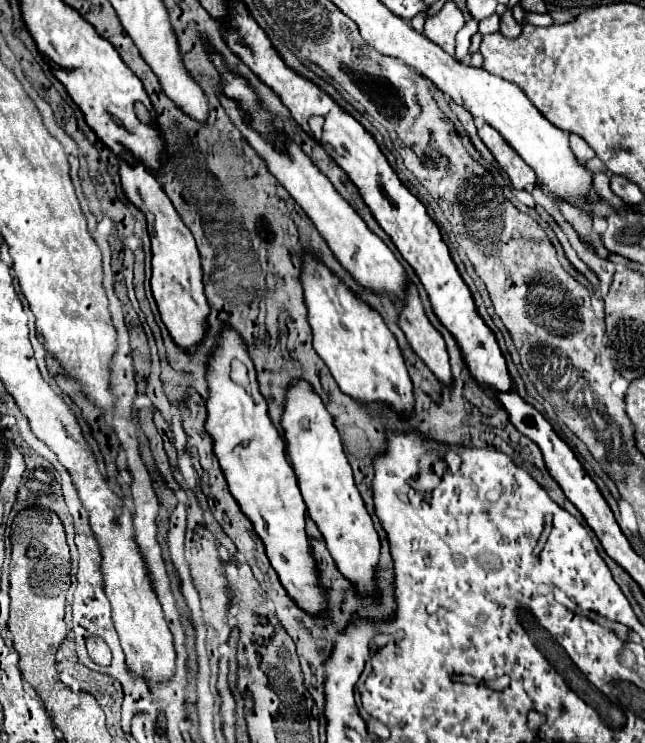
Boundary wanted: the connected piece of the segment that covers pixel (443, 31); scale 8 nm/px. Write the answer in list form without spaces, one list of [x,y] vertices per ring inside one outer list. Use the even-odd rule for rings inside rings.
[[[446,1],[444,7],[430,19],[426,19],[426,25],[424,25],[424,35],[440,45],[446,53],[454,55],[454,37],[456,33],[462,29],[464,25],[464,15],[462,11],[454,5],[454,1]]]

